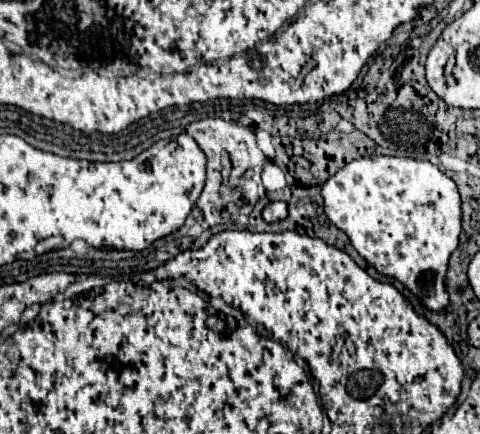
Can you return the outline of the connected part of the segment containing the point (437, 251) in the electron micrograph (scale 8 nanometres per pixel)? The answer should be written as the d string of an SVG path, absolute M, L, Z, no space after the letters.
M363 156L349 162L325 182L323 200L327 218L351 238L353 248L367 260L367 264L375 266L377 272L403 282L425 308L439 314L445 312L449 304L445 286L447 260L457 248L461 234L461 198L455 182L449 176L445 176L429 160Z

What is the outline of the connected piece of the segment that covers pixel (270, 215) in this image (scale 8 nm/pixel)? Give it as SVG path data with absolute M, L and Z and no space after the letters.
M271 202L263 210L263 220L265 222L279 222L279 220L283 220L283 212L287 212L287 206L283 202Z

